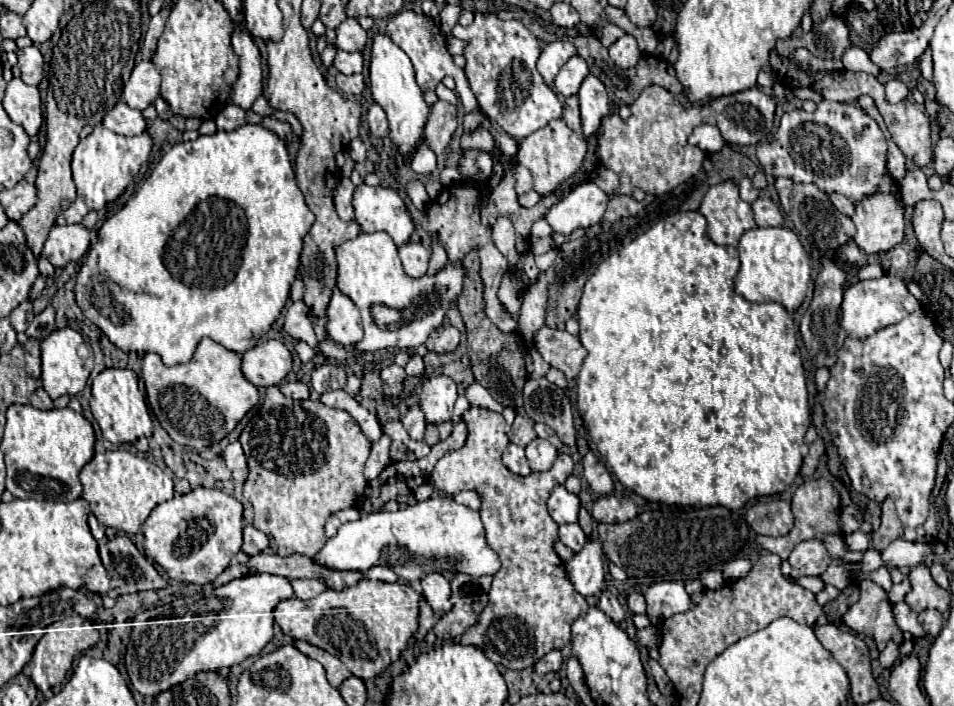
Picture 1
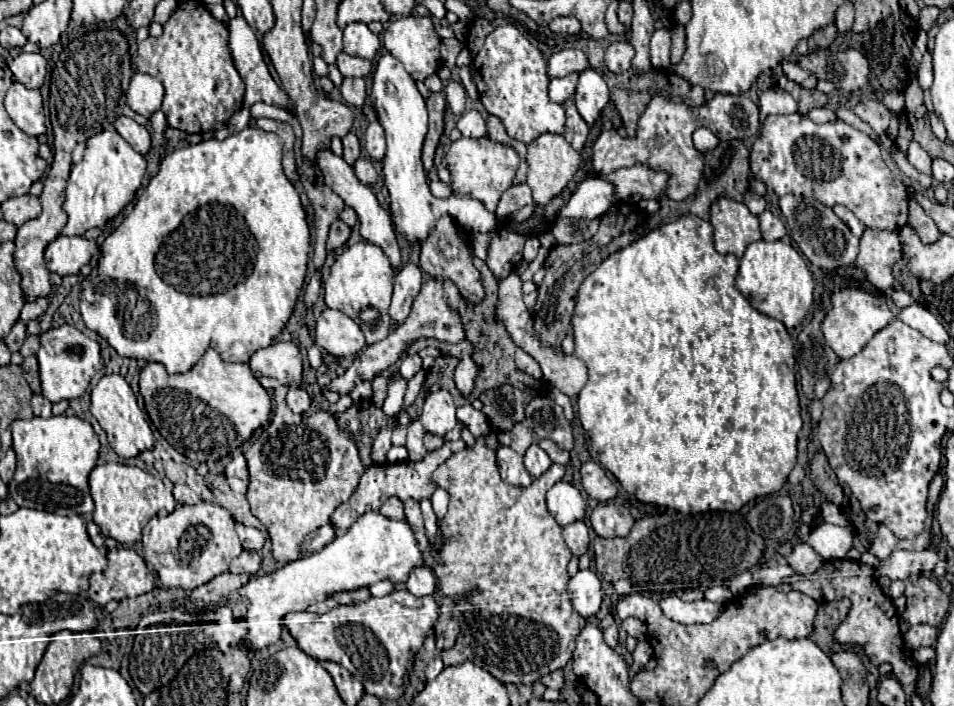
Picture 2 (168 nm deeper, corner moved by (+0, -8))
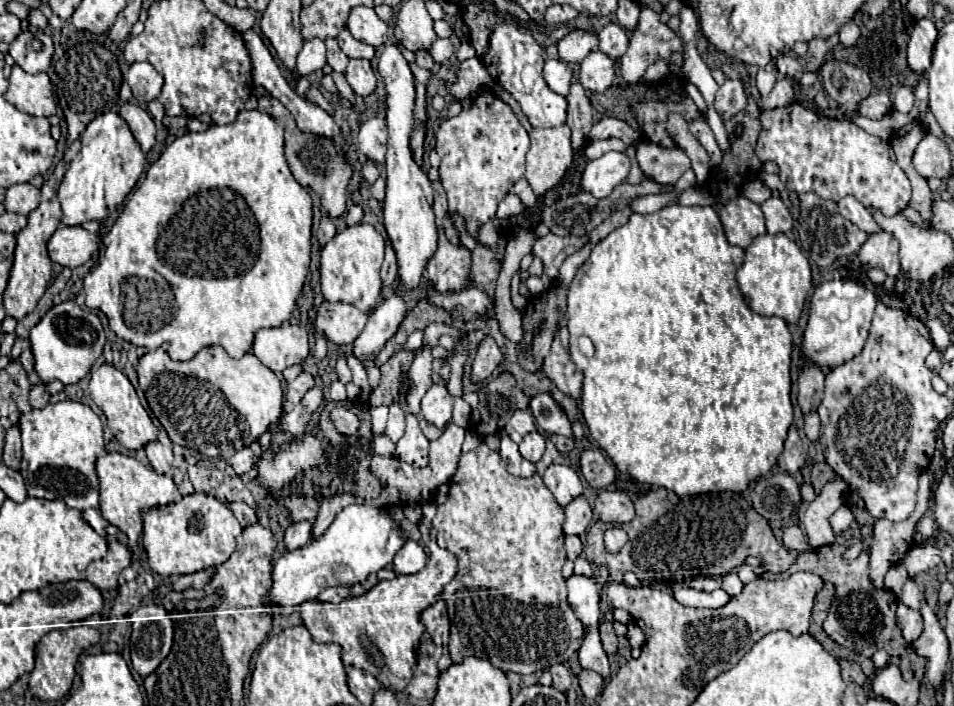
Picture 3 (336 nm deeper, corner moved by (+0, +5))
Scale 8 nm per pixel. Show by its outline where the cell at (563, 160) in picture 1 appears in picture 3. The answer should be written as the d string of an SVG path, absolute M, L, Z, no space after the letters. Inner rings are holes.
M570 127L534 129L530 151L526 155L526 179L536 195L550 191L572 167L574 149L570 145Z

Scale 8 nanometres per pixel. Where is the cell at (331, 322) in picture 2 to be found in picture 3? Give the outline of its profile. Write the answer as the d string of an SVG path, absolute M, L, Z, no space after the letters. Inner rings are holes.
M324 301L318 307L316 327L336 345L352 345L366 327L368 315L350 303Z

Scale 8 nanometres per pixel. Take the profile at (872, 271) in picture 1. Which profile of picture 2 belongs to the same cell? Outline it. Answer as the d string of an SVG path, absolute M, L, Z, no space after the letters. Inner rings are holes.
M866 228L864 236L860 238L856 266L864 270L868 282L882 292L892 288L892 266L898 258L902 258L902 254L896 232L876 232Z

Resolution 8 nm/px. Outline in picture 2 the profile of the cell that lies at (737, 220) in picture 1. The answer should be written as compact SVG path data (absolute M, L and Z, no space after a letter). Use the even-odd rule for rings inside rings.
M718 198L714 204L712 204L712 210L710 210L710 224L714 226L714 244L716 244L716 250L720 254L734 254L734 256L742 256L746 246L760 240L762 234L760 234L760 224L758 224L758 218L750 214L750 210L740 204L740 202L734 202L730 198Z

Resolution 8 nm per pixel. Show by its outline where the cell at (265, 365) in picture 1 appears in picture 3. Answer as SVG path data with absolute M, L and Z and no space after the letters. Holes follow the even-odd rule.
M292 323L256 333L252 353L262 365L280 375L286 367L298 365L308 357L308 333Z

